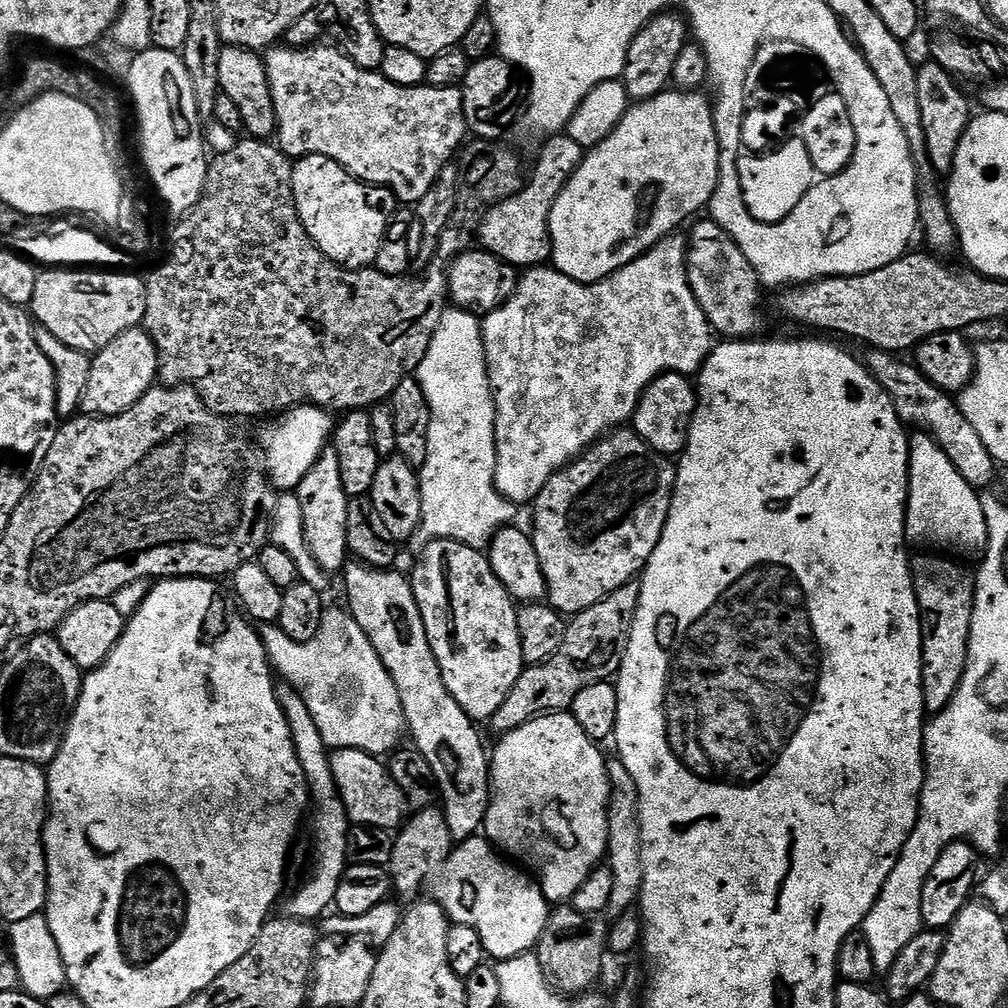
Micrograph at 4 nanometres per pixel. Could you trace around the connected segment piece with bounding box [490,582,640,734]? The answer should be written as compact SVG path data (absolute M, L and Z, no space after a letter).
M633 582L623 584L606 598L594 602L594 606L575 613L567 621L562 646L558 646L556 653L545 664L525 667L518 682L514 682L514 690L506 694L506 702L502 702L502 706L498 706L492 715L490 727L496 734L514 730L546 712L571 709L578 690L586 690L586 686L594 686L603 680L611 681L619 673L620 663L624 660L628 635L639 601L640 585Z

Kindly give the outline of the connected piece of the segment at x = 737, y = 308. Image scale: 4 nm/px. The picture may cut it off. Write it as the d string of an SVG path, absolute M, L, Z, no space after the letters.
M710 218L691 225L688 241L688 281L698 306L706 314L713 333L728 340L750 340L761 335L764 320L760 317L760 275L750 266L746 254Z

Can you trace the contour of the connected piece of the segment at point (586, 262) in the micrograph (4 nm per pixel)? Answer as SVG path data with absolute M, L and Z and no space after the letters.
M665 90L659 92L654 98L633 103L625 111L624 117L618 122L618 126L601 142L584 153L584 161L580 164L580 169L571 176L554 206L550 210L550 222L548 229L552 235L552 259L551 263L562 274L574 278L579 284L595 286L600 280L605 280L608 276L613 276L619 268L624 268L630 262L634 262L639 256L651 250L658 241L666 236L673 235L677 231L679 224L687 225L695 212L700 212L709 207L712 202L712 195L718 186L720 177L720 143L718 134L715 132L715 118L713 114L713 101L704 97L703 91L681 92L679 90Z

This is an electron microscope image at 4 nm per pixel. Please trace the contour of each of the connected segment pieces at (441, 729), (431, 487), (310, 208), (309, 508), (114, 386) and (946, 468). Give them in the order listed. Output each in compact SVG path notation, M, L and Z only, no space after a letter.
M352 562L343 569L344 592L348 595L347 611L356 619L356 626L364 631L366 638L374 646L378 658L382 658L382 666L394 678L394 686L398 686L398 698L402 702L404 722L407 735L412 735L411 743L417 752L421 752L430 762L432 773L438 785L438 796L442 803L442 811L446 818L446 826L450 826L453 841L461 842L477 835L484 827L488 794L490 791L490 752L484 749L484 740L480 737L477 721L472 720L454 702L454 694L446 690L442 682L442 670L438 666L438 658L434 658L434 650L430 646L430 638L426 634L426 626L422 622L422 614L418 610L418 602L414 598L412 581L400 570L386 568L369 568L366 564Z
M455 306L445 308L430 350L426 350L426 358L416 368L414 379L422 386L432 415L426 462L418 469L422 514L415 543L423 546L432 540L453 540L471 548L487 549L496 533L515 521L512 519L518 508L496 490L496 403L488 377L481 317Z
M325 156L299 157L292 165L292 189L302 226L326 258L349 270L375 265L378 250L383 246L388 235L390 227L388 215L398 208L396 197L388 189L378 188L364 183L363 180L355 179L341 164Z
M326 450L314 462L310 474L302 478L302 482L294 490L298 502L302 502L302 522L306 526L306 542L310 546L310 554L329 574L339 573L349 563L350 553L346 542L346 510L350 497L342 486L342 466L338 466L338 454L334 450Z
M143 327L124 332L110 346L92 356L90 379L86 382L86 394L82 396L80 412L86 416L103 418L118 416L130 410L157 383L160 355L152 336Z
M923 434L913 435L908 449L908 513L904 523L904 534L909 545L917 544L920 547L917 549L947 554L952 558L979 557L988 546L986 514L981 493L969 486L966 478L962 478L962 474L954 470L954 462L950 462L944 451Z

